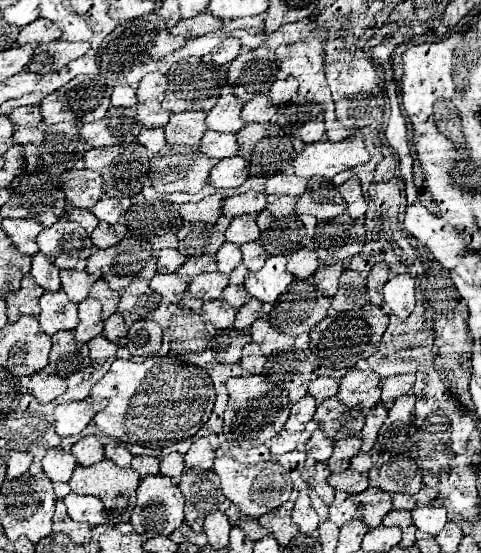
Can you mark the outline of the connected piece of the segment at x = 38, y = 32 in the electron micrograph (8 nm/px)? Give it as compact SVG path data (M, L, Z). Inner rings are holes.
M39 18L21 30L17 44L23 46L23 44L35 44L35 42L51 42L51 40L59 40L61 36L63 36L63 32L57 24L53 24L45 18Z

